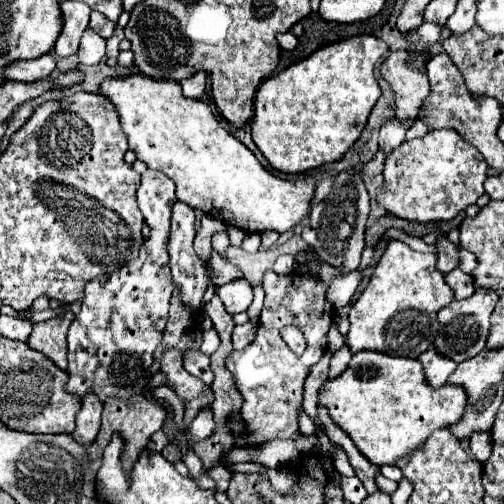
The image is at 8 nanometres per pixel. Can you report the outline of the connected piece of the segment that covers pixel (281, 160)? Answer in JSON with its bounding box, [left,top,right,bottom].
[250,36,386,174]

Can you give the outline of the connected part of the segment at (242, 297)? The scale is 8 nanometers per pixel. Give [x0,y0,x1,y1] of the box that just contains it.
[216,280,252,314]

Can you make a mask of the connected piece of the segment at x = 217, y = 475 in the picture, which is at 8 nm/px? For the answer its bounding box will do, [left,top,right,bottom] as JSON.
[210,468,232,492]

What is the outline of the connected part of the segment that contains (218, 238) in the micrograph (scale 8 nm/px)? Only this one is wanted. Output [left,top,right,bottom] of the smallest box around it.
[212,232,230,257]

